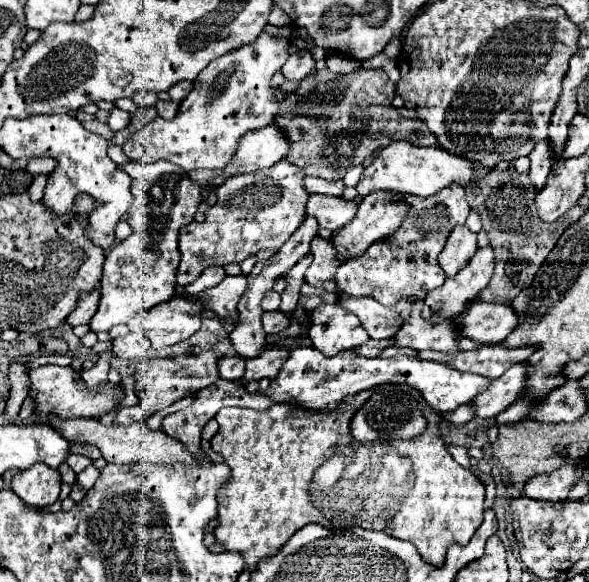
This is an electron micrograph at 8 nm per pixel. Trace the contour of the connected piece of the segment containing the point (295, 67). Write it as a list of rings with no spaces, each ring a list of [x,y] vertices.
[[[299,49],[295,53],[289,55],[287,63],[283,65],[283,75],[285,79],[291,79],[291,81],[301,81],[309,75],[309,71],[315,69],[315,59],[311,55],[311,51],[307,49]]]

